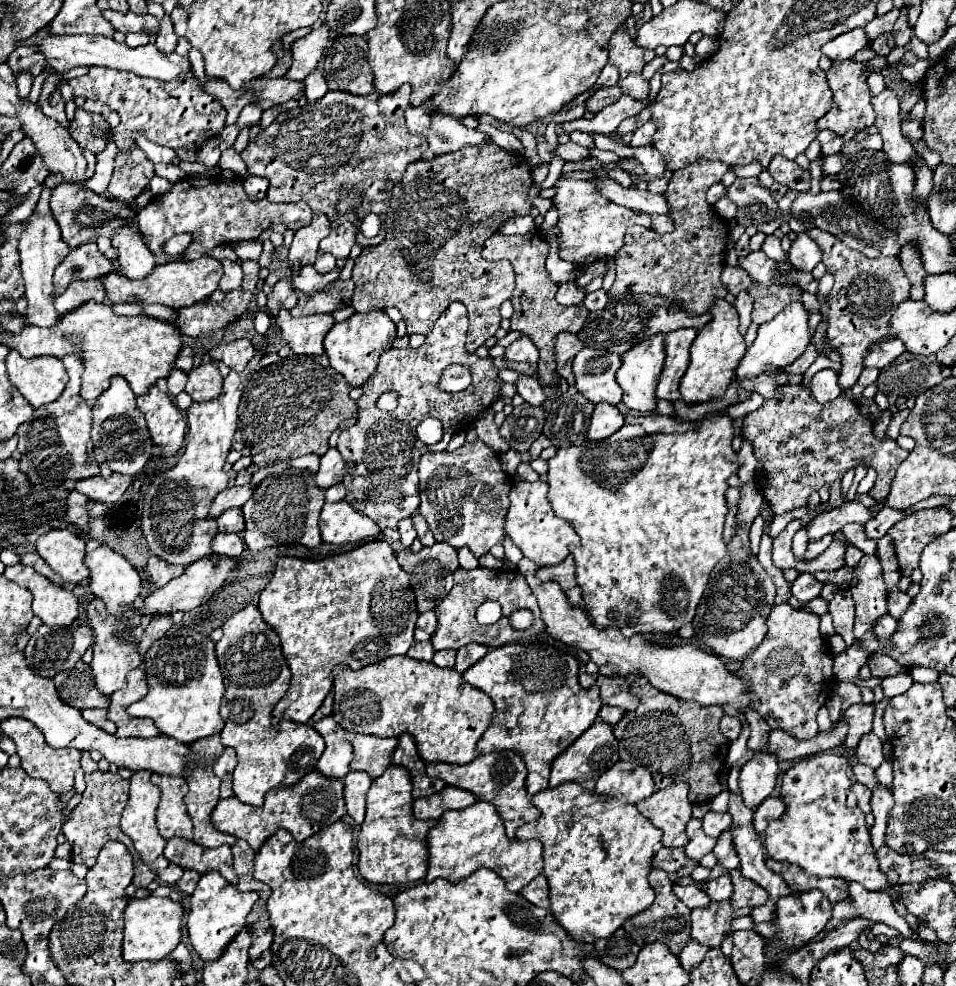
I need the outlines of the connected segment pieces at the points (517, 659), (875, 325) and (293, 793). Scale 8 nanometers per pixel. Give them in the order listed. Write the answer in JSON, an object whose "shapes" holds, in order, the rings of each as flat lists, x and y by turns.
{"shapes":[[[507,644,507,646,501,646,497,650,491,650,483,660,473,664,463,674,463,678,469,684,481,688,493,700,493,706,495,706,491,726,485,730,485,734,477,742,477,748,475,748,477,754,489,754,495,750,517,752,529,770,525,788,531,796,549,786,549,766,555,760,555,756,559,756,569,744,573,744,595,722,597,712,603,706,601,696,599,696,599,688,597,686,593,686,589,690,581,688,577,674,579,674,577,658,567,652,557,650,553,646,547,646,547,644]],[[795,218,789,222,789,226,795,234,805,232,811,236,811,240,817,242,817,246,823,250,823,264,827,266,827,272,835,276,835,284,827,298,829,304,827,338,831,346,839,350,843,356,839,386,841,390,849,390,855,386,863,370,863,356,867,344,873,344,875,340,881,338,891,338,889,318,895,312,895,308,909,298,909,280,901,268,899,258,867,258,861,252,845,246,837,236,831,236,829,232,817,228,803,228,803,224]],[[317,772,307,774,295,788,271,790,267,792,265,804,261,808,253,808,243,804,239,798,231,796,221,800,213,810,211,822,219,832,231,834,235,838,245,840,255,852,263,846,263,842,273,836,277,828,285,828,297,842,307,840,309,836,317,834,319,830,331,826,333,822,345,816,345,800,343,800,343,782,341,780,327,780]]]}

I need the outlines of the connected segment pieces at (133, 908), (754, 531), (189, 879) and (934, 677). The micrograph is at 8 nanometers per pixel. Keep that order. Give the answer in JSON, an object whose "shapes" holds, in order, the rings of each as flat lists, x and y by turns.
{"shapes":[[[147,896,143,900,129,900,125,910,125,938,123,938,123,958,127,962,143,960,163,960,181,942,181,920,183,906,171,898]],[[759,516,755,522,753,522,753,526,750,528,749,538,750,538,750,548,753,555,757,556,759,552,760,542,761,542,761,534,763,534,763,526,765,526,765,522,763,522,763,518]],[[185,870,183,878,177,882,177,888,179,888,181,892,185,892,187,896,191,896,191,892,195,890,199,878,201,878,201,874,195,874,195,872,191,872,191,870]],[[914,666,910,669,910,674,914,682,931,683,936,682,940,676,938,672,927,667]]]}

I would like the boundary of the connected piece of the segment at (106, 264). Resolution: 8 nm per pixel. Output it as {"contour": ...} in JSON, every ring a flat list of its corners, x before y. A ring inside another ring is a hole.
{"contour":[[83,244,75,250,69,252,67,260,63,260,63,264,55,270,55,294,63,294,67,290,67,286,73,282,73,274,79,270,79,280,91,280,91,278,101,278,105,274,111,272,111,260,107,260,99,250,97,244]]}

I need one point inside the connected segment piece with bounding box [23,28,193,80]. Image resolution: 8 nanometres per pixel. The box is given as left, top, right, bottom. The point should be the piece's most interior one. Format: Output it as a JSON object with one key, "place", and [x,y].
{"place":[63,52]}

